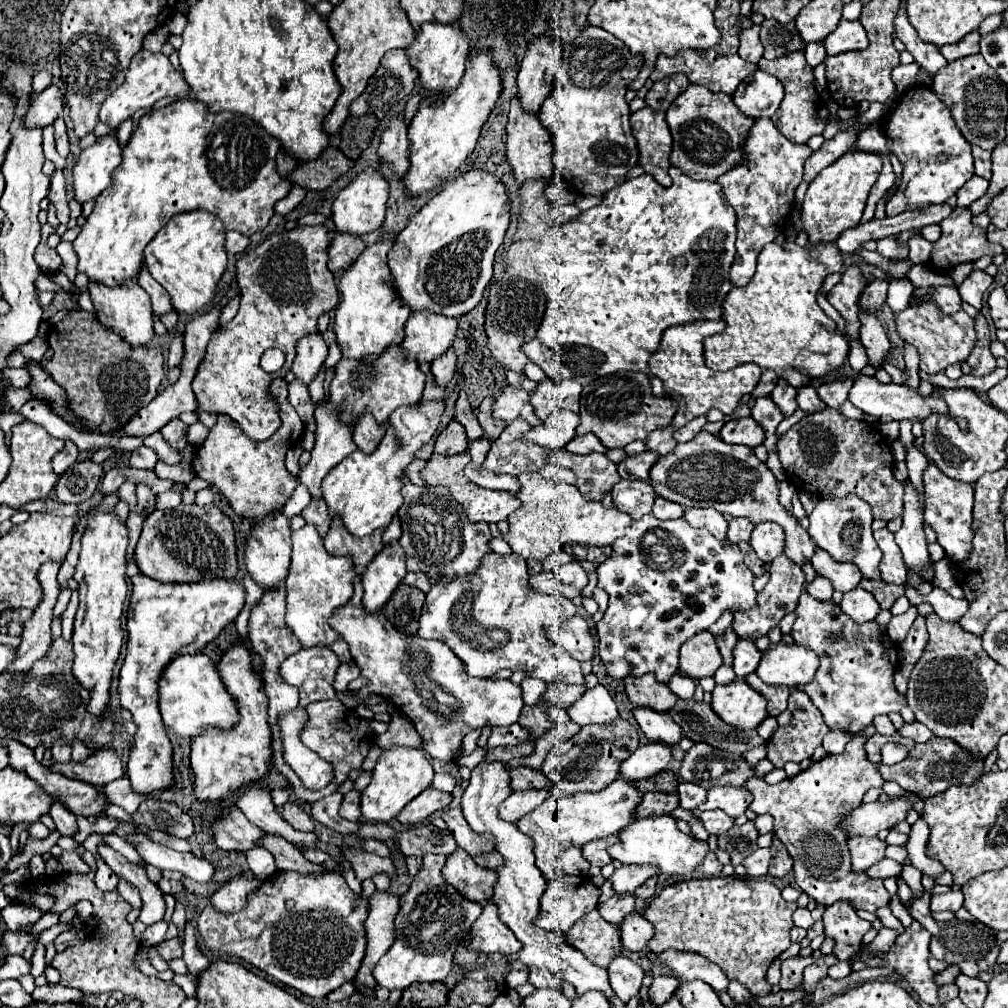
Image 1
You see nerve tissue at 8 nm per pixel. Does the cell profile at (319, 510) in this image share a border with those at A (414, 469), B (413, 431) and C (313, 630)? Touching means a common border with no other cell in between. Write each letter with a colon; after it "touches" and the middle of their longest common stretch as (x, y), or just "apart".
A: apart
B: touches (327, 509)
C: touches (315, 529)

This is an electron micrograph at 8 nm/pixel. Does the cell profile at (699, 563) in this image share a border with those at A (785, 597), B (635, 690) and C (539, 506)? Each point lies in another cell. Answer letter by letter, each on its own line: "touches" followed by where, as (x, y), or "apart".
A: touches (749, 609)
B: touches (647, 673)
C: touches (623, 534)

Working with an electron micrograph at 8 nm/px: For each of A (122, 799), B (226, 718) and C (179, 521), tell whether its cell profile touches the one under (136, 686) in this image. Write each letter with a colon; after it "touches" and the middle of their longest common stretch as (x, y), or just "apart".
A: touches (133, 787)
B: touches (158, 687)
C: touches (184, 582)

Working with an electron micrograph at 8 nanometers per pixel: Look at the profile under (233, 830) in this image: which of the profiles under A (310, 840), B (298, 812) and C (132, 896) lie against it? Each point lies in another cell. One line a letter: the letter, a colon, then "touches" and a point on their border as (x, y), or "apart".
A: touches (250, 821)
B: apart
C: apart

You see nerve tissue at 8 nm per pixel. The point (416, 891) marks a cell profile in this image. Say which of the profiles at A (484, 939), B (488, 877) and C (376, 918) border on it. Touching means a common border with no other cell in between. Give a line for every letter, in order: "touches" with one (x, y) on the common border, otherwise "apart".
A: touches (473, 924)
B: touches (455, 888)
C: touches (389, 946)

